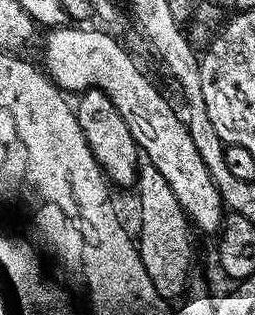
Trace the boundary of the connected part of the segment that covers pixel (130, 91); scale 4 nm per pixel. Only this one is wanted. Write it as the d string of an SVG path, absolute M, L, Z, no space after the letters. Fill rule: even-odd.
M92 27L50 28L45 34L44 68L49 80L58 89L73 92L73 95L80 95L86 89L103 90L111 103L115 103L115 111L123 115L123 123L127 123L144 160L167 179L189 221L205 233L216 234L223 216L221 196L215 183L211 183L211 175L207 175L207 167L203 167L203 159L199 159L195 143L191 143L189 126L133 62L132 55L121 46L122 42Z

